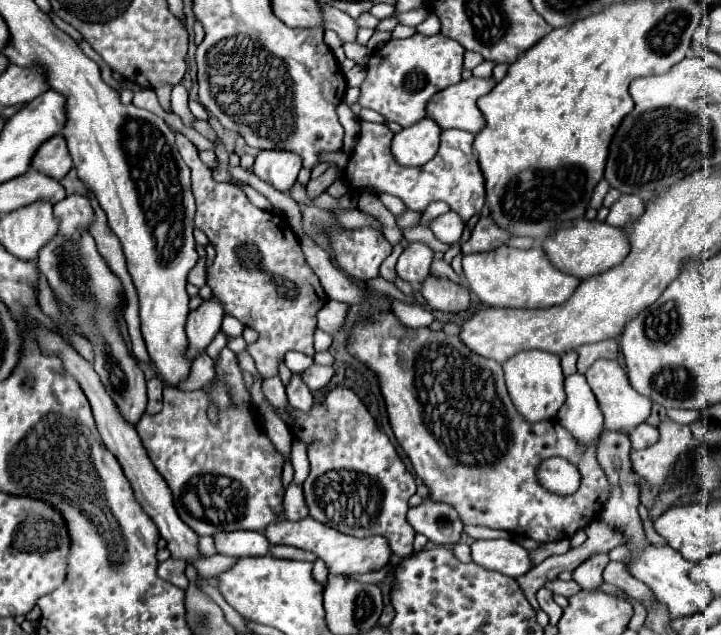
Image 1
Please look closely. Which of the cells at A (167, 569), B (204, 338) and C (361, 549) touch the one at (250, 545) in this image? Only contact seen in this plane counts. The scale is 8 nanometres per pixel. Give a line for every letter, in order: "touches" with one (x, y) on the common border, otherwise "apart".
A: apart
B: apart
C: touches (267, 539)

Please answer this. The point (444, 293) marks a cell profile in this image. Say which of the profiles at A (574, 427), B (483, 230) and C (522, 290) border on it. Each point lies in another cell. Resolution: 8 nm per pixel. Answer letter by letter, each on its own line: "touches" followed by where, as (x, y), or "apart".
A: apart
B: apart
C: touches (468, 288)

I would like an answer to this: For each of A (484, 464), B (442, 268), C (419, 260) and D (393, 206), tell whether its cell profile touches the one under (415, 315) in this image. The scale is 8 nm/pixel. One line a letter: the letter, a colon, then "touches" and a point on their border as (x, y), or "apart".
A: touches (403, 323)
B: apart
C: apart
D: apart

